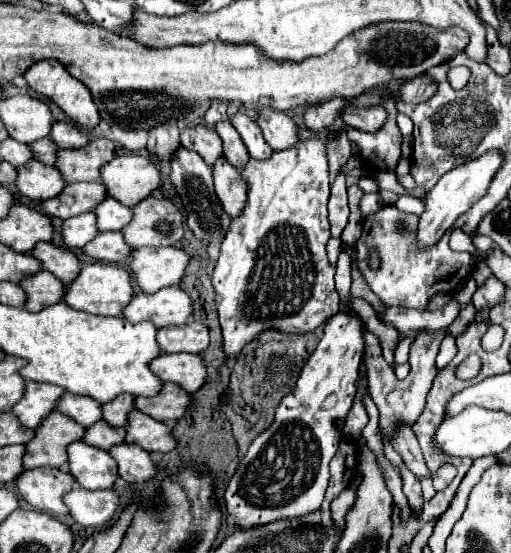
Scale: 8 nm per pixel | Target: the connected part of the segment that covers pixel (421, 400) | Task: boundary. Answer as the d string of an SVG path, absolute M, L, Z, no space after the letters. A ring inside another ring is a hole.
M423 328L413 344L411 344L409 353L409 365L411 366L409 376L405 380L397 380L393 374L393 368L385 362L385 358L381 356L381 346L379 346L379 338L375 334L371 334L369 330L365 330L365 360L367 360L367 372L369 372L369 392L373 402L379 408L379 426L383 428L383 434L387 438L391 438L393 428L397 424L413 424L417 420L417 416L421 414L421 410L425 408L425 398L431 390L431 384L437 376L437 368L435 368L435 356L439 352L439 344L445 338L447 330L429 330Z

